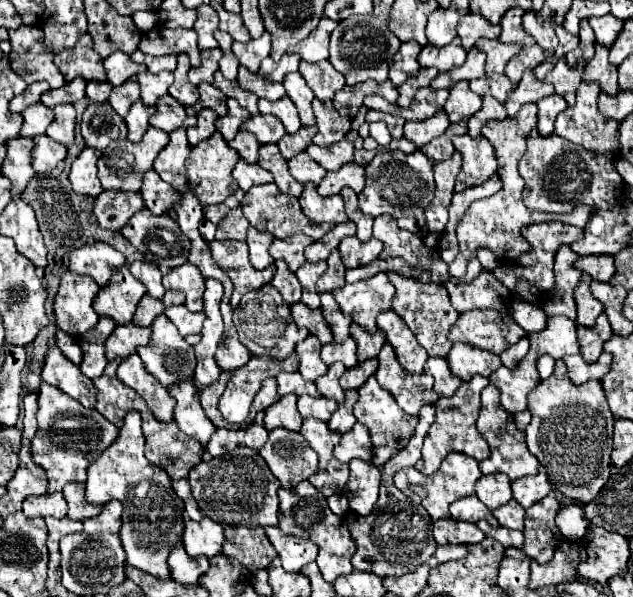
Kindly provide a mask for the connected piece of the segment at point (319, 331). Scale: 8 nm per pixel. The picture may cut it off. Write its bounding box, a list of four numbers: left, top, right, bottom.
[290,302,332,344]

